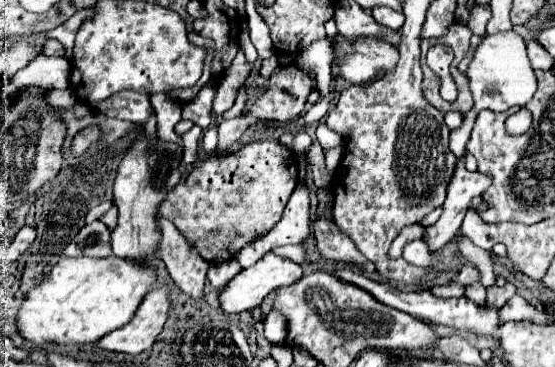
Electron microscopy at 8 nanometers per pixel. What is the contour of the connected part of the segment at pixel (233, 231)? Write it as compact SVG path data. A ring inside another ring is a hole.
M275 138L253 140L237 152L207 156L183 184L175 186L159 214L171 220L207 262L221 264L279 222L295 186L297 156Z

